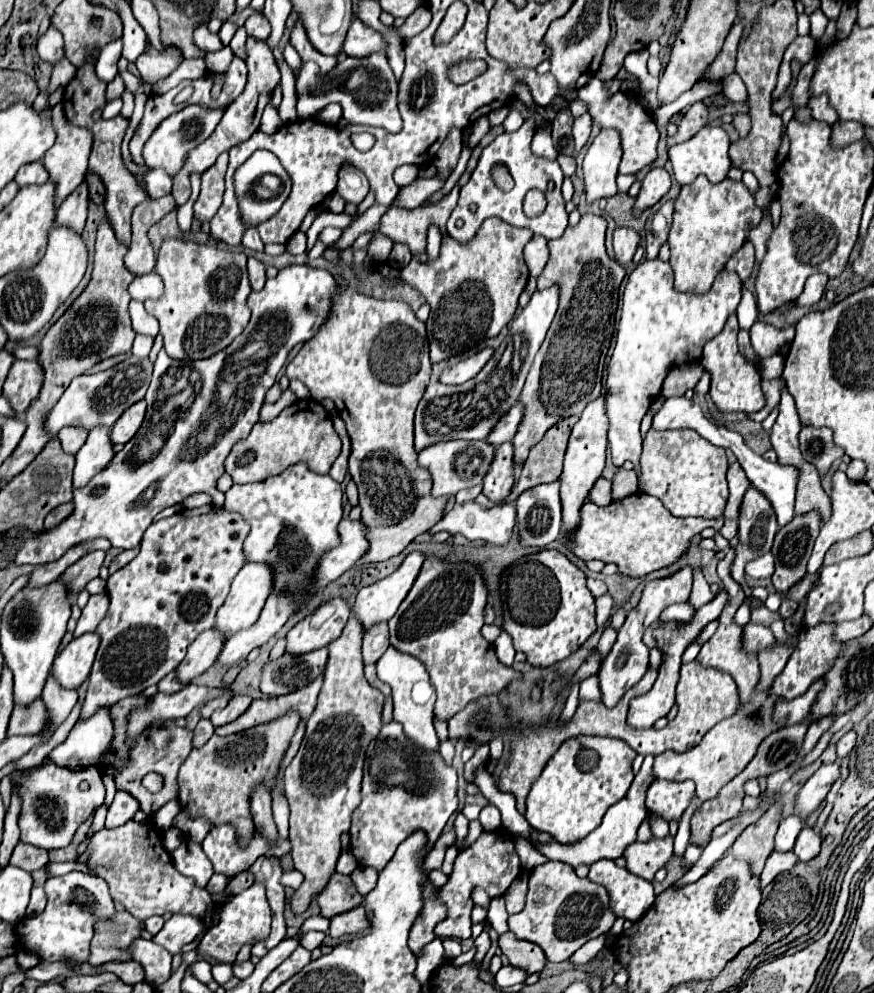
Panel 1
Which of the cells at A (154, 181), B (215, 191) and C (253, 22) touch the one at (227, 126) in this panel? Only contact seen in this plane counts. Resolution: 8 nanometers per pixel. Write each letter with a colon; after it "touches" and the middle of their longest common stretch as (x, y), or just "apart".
A: touches (171, 185)
B: touches (214, 162)
C: touches (257, 38)

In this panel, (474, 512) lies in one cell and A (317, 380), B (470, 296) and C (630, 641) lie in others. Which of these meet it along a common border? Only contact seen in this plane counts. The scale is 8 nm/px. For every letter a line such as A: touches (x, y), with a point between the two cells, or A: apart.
A: touches (436, 522)
B: apart
C: apart

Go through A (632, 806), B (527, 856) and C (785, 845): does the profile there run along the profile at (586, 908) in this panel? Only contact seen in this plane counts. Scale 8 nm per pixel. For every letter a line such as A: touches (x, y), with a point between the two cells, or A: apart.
A: touches (563, 861)
B: touches (539, 865)
C: apart

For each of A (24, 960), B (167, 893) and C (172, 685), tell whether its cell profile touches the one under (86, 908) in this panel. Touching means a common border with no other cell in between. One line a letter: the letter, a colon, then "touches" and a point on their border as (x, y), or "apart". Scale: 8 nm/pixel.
A: touches (31, 951)
B: touches (107, 884)
C: apart

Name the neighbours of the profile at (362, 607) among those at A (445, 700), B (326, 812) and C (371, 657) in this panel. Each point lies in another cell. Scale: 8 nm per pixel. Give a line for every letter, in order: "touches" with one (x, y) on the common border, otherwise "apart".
A: touches (408, 591)
B: touches (358, 621)
C: touches (375, 625)

